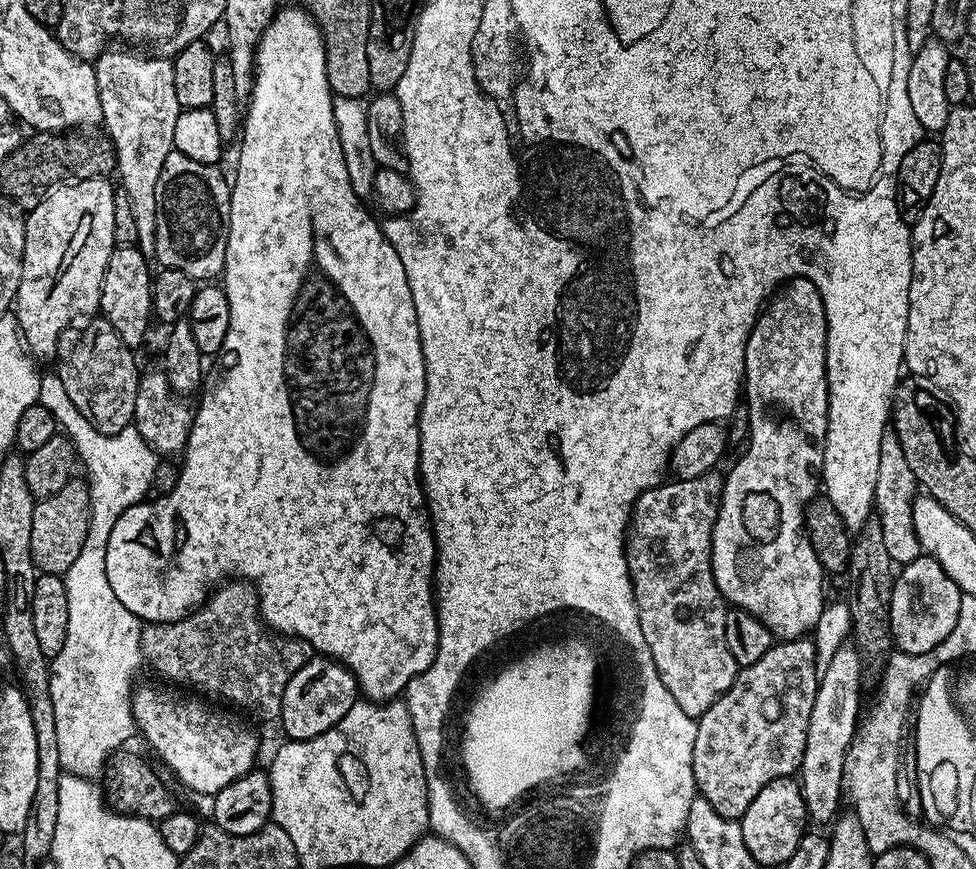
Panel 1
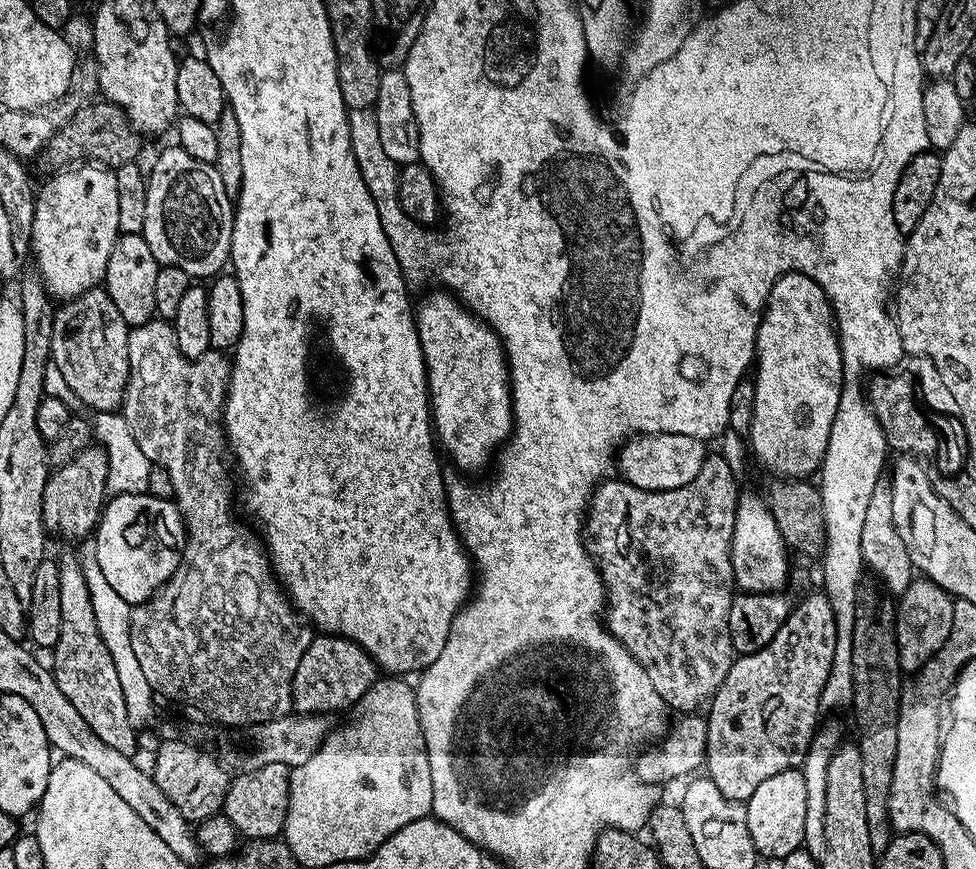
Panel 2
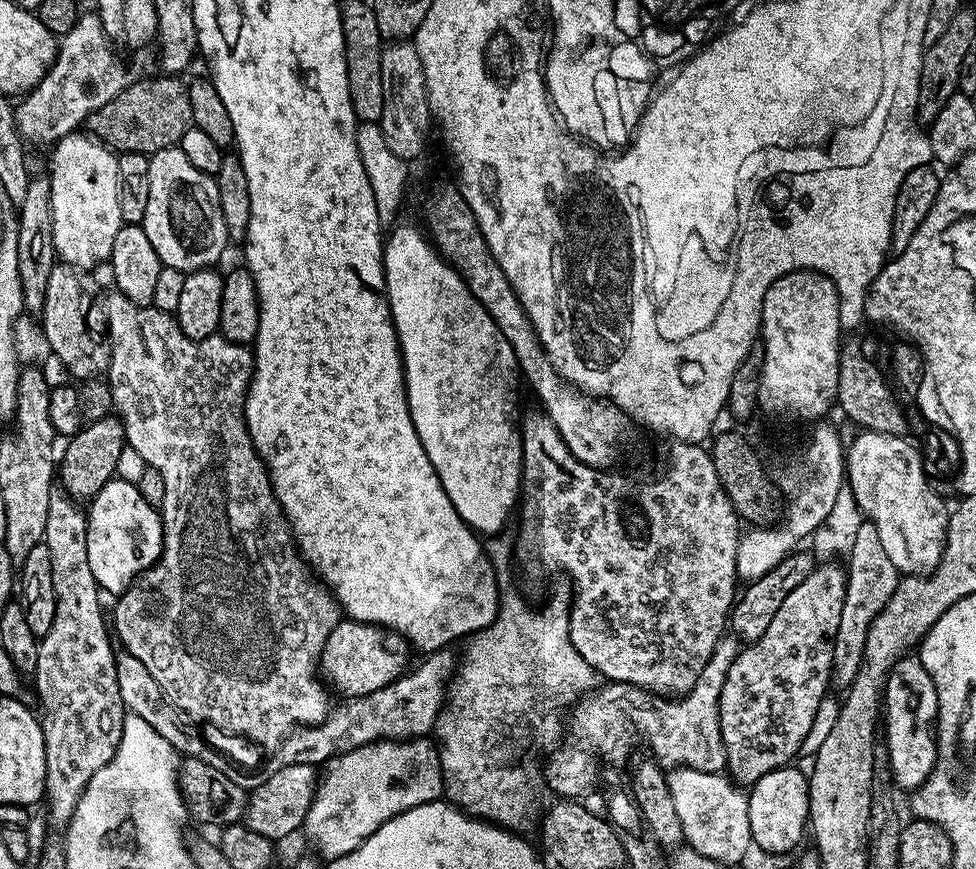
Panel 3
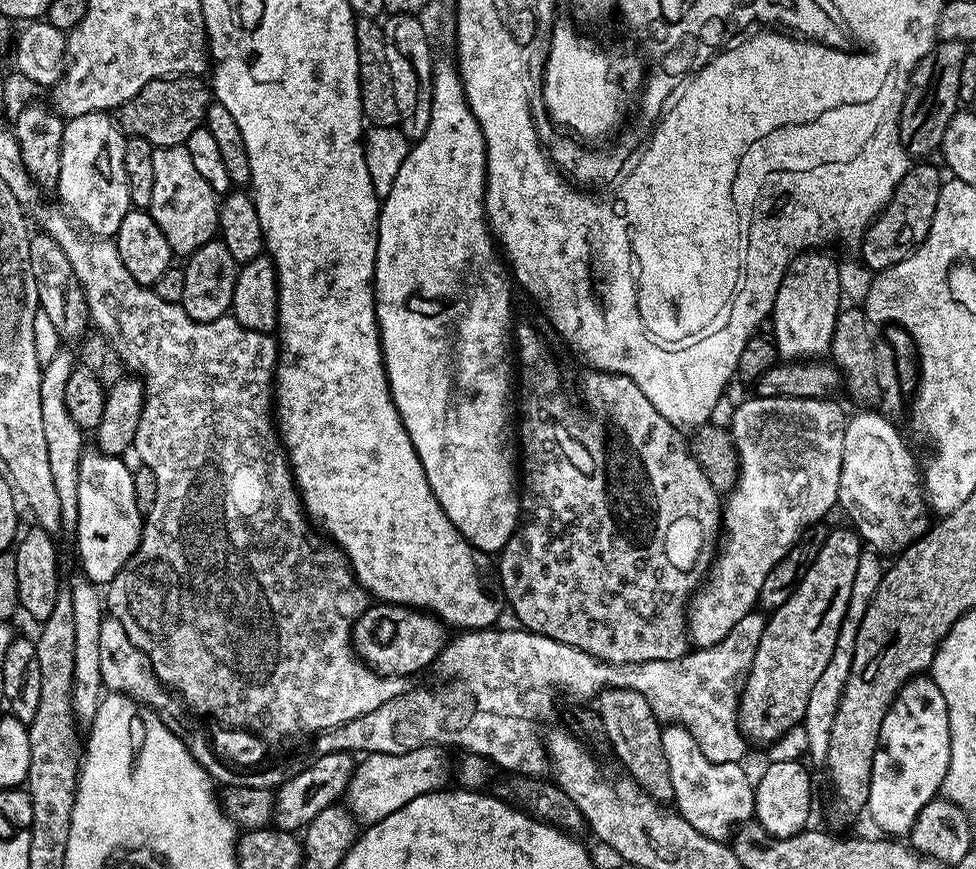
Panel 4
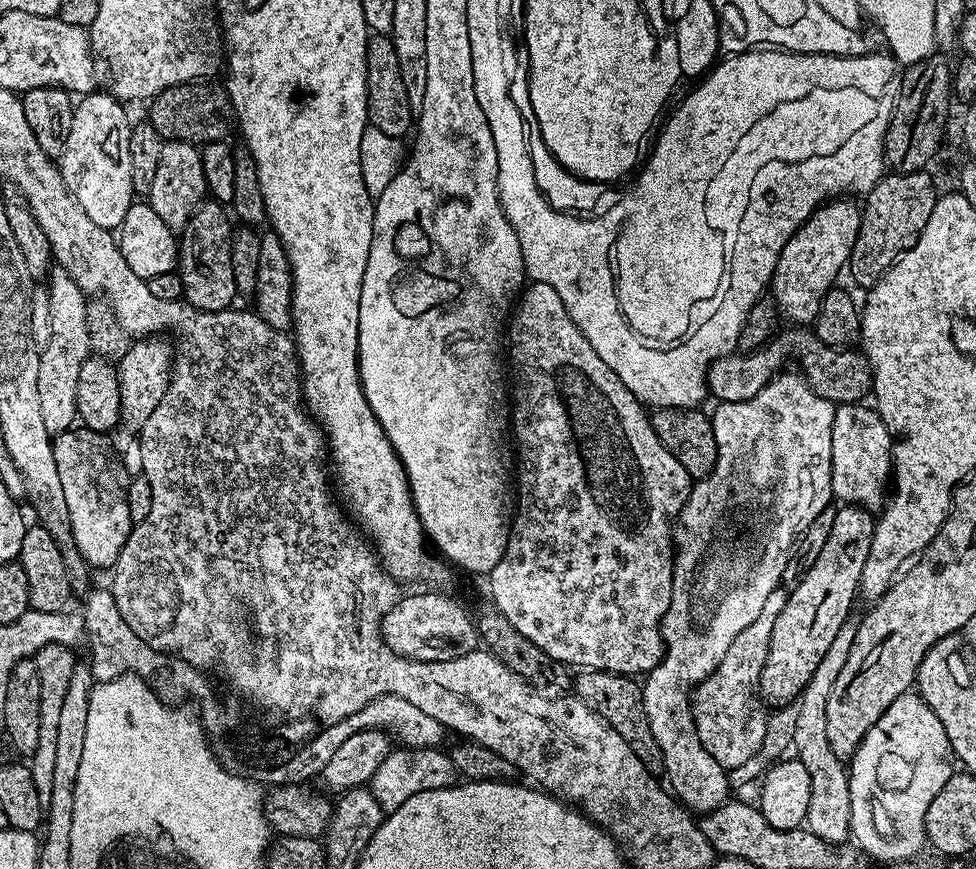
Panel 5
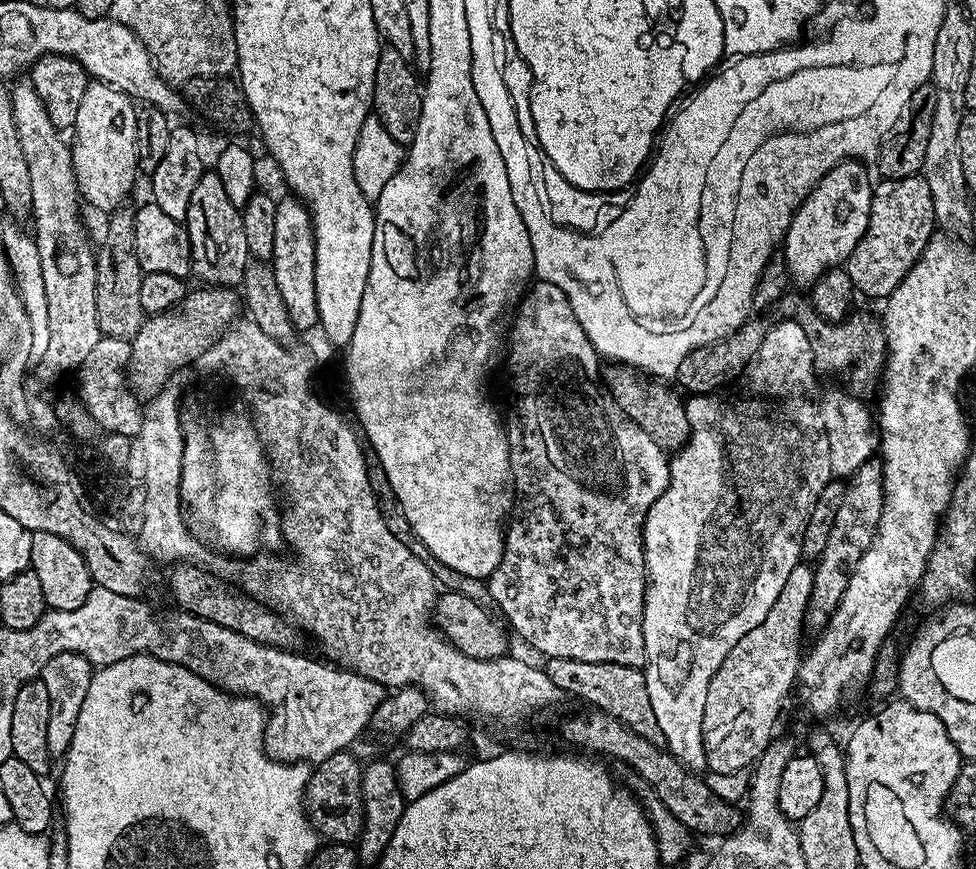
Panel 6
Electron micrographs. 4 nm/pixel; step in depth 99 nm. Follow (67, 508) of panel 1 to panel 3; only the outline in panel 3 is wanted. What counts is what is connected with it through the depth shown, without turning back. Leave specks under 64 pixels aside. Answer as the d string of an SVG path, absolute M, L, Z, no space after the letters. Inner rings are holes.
M115 414L103 416L101 420L85 423L65 444L68 445L64 448L64 457L58 460L59 487L77 502L91 501L117 475L118 458L126 445L124 423Z

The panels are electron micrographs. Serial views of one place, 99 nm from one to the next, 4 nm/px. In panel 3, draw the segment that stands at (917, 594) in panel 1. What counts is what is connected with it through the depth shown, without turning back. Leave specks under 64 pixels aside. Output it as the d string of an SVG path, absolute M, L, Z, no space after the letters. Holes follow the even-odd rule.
M905 654L888 672L882 697L882 732L888 738L886 749L892 779L897 789L915 790L926 782L936 765L936 715L938 690L934 678L922 666L919 655Z

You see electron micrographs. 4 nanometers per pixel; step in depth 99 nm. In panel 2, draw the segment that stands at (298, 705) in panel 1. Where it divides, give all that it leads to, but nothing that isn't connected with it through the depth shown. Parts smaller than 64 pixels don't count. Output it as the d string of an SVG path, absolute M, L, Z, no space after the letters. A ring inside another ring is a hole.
M327 634L313 635L310 646L302 654L302 662L298 662L298 670L292 679L292 706L300 714L333 714L343 708L359 705L360 699L370 690L370 686L378 679L378 669L375 662L353 640L345 636L329 636Z

